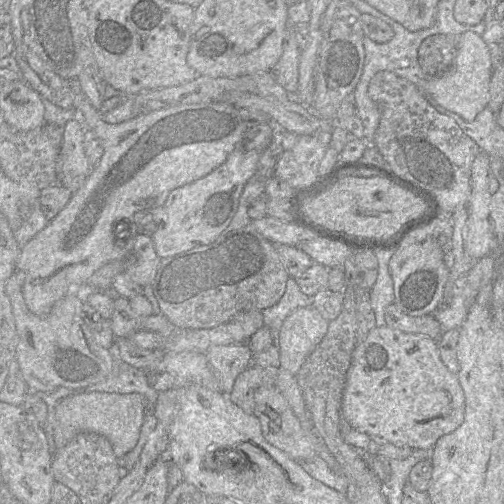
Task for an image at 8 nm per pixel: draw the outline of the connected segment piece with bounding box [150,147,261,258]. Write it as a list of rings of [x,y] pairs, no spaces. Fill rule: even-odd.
[[[236,147],[226,160],[208,175],[172,190],[162,206],[151,210],[153,221],[156,224],[156,231],[151,237],[157,255],[160,258],[167,258],[213,243],[228,227],[234,217],[242,191],[249,179],[255,174],[260,156],[261,152],[256,150],[245,150]]]

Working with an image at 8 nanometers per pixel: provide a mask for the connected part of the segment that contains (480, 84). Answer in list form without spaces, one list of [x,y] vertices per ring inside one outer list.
[[[473,32],[458,36],[457,53],[451,66],[441,75],[427,78],[424,94],[466,121],[472,121],[488,105],[492,73],[491,55],[482,37]]]

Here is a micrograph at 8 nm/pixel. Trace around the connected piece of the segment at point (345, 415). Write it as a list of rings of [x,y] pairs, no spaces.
[[[376,326],[353,350],[342,398],[342,418],[351,428],[367,434],[376,443],[431,450],[439,438],[462,424],[464,412],[465,396],[457,373],[452,373],[441,361],[434,339]]]

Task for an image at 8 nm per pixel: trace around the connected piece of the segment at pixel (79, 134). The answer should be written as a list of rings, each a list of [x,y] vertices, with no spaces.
[[[76,119],[64,125],[60,147],[59,184],[69,189],[72,195],[84,185],[93,169],[84,149],[85,130],[86,127]]]

